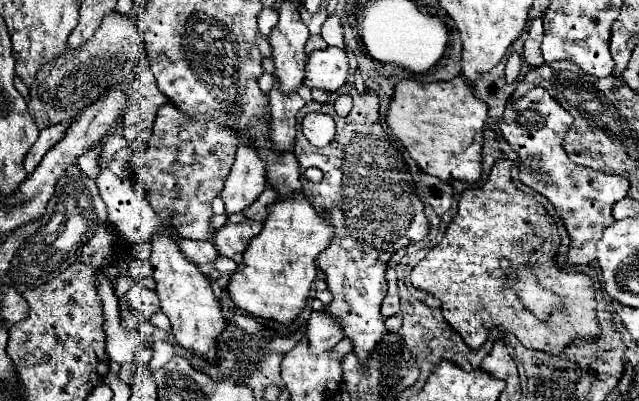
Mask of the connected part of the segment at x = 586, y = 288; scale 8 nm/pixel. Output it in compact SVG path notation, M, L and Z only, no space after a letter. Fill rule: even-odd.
M498 159L492 167L490 179L480 189L466 189L458 203L458 215L448 225L446 235L442 243L438 243L434 249L428 251L426 259L414 267L410 281L416 289L422 289L426 293L432 293L442 303L442 315L444 319L462 335L464 343L470 349L482 347L488 333L494 327L502 327L516 335L516 339L526 349L536 349L544 353L560 353L568 345L576 341L594 341L600 337L600 327L596 319L596 297L594 297L594 283L588 275L574 273L574 271L562 271L556 265L556 253L558 253L558 227L554 219L548 215L542 203L534 195L528 195L520 191L512 179L510 179L512 161L510 159ZM522 265L532 265L536 271L536 277L540 279L540 285L546 289L552 289L564 303L564 311L556 311L552 319L544 325L538 321L530 311L526 311L520 305L520 299L516 297L514 289L506 289L508 275Z

